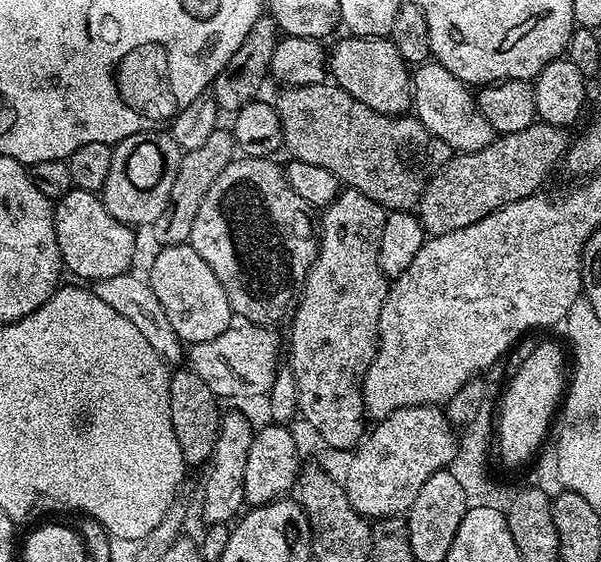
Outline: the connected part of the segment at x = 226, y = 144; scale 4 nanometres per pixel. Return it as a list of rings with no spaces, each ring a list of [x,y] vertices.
[[[218,127],[213,134],[196,150],[183,155],[180,166],[176,170],[176,182],[172,182],[172,194],[168,198],[168,206],[164,206],[164,214],[156,218],[152,226],[154,243],[167,248],[177,244],[185,244],[192,234],[192,226],[196,222],[196,214],[200,210],[200,202],[204,202],[204,194],[220,178],[220,170],[236,159],[236,145],[233,131]]]

